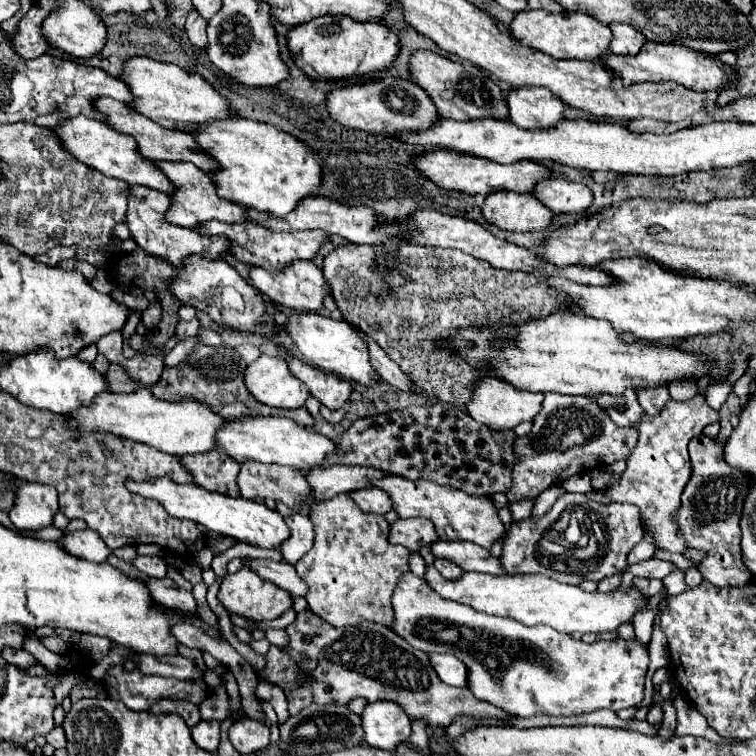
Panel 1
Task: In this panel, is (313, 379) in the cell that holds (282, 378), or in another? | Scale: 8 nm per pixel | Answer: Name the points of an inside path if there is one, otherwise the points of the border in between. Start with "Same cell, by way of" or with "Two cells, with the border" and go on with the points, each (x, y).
Two cells, with the border (280, 356), (286, 359), (291, 374), (303, 382), (309, 389), (310, 395)

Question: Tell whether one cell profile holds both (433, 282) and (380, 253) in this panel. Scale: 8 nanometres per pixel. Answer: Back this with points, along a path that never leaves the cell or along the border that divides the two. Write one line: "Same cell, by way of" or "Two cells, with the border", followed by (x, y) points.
Same cell, by way of (419, 274)

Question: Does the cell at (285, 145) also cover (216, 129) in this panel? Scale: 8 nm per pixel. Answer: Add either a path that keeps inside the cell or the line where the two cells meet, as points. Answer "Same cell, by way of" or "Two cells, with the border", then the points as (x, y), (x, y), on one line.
Same cell, by way of (263, 154), (222, 138)

